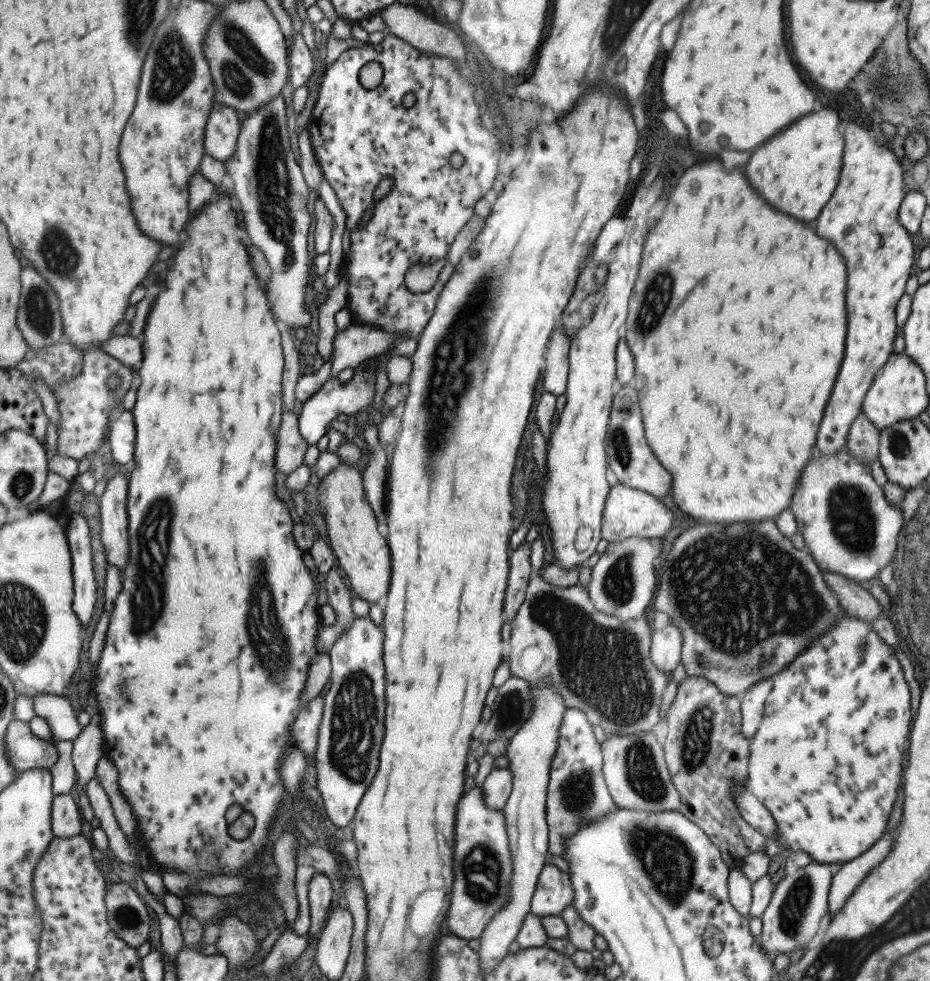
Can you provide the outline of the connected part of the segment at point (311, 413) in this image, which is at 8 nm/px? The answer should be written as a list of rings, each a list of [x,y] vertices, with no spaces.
[[[375,357],[365,359],[354,368],[349,382],[341,384],[337,379],[328,379],[317,389],[317,392],[301,402],[299,414],[296,416],[297,430],[307,445],[316,444],[317,440],[326,434],[327,424],[340,412],[346,415],[354,414],[371,404],[374,393],[375,362],[377,362]]]

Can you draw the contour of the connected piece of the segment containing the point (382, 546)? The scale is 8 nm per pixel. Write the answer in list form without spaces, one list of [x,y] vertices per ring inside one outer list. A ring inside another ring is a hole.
[[[341,461],[334,469],[318,479],[316,501],[325,522],[328,545],[338,566],[349,580],[349,588],[368,604],[386,596],[390,579],[390,552],[386,540],[377,528],[374,512],[366,501],[360,472],[355,465]]]

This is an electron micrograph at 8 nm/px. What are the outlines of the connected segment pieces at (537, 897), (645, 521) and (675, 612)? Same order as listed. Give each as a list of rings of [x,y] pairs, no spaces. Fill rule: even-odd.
[[[545,863],[543,868],[538,874],[536,885],[530,900],[529,910],[531,914],[537,915],[539,918],[545,915],[559,915],[560,912],[566,907],[572,904],[573,891],[571,883],[568,882],[568,874],[561,871],[551,865],[551,863]]]
[[[621,483],[613,485],[607,493],[600,520],[600,538],[617,542],[630,536],[659,538],[673,528],[673,513],[655,498],[642,490],[629,488]]]
[[[774,518],[689,528],[673,540],[656,576],[659,580],[651,608],[665,614],[669,624],[679,628],[680,660],[685,675],[703,677],[727,696],[740,696],[755,683],[783,671],[845,613],[822,579],[815,561],[807,551],[795,549],[789,538],[777,531]],[[753,626],[765,626],[765,632]]]

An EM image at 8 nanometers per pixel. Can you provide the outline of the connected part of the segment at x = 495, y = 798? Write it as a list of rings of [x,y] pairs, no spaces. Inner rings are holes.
[[[493,768],[481,784],[484,805],[491,810],[500,810],[511,794],[511,773],[507,768]]]

